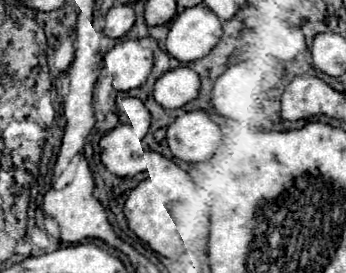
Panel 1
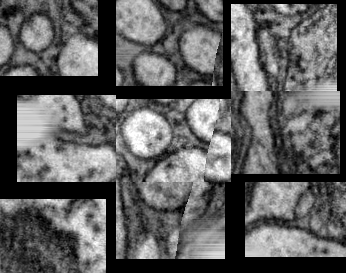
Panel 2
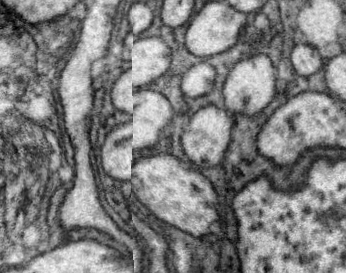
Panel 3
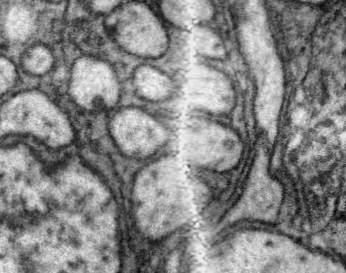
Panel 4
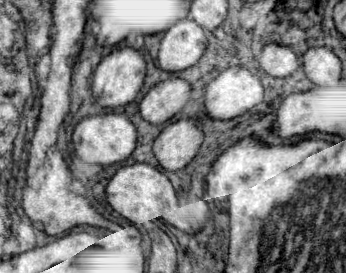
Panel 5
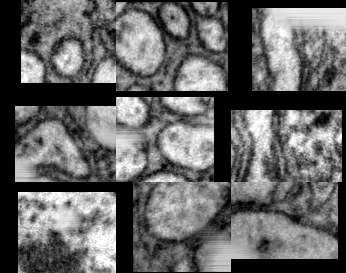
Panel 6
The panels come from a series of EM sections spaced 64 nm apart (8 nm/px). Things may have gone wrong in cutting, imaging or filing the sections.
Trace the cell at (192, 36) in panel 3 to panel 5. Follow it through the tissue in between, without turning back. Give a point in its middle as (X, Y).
(180, 49)

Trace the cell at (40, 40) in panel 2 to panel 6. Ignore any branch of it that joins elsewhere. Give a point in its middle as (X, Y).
(67, 59)

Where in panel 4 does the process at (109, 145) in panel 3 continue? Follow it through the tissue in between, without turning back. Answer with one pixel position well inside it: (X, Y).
(213, 147)

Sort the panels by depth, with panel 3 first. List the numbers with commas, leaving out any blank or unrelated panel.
3, 4, 6, 2, 1, 5

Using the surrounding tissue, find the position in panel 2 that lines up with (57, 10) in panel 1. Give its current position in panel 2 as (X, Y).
(277, 10)

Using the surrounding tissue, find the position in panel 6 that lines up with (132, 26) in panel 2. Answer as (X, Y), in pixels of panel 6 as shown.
(133, 50)

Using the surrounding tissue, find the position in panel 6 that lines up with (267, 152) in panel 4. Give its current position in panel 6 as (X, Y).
(260, 159)

